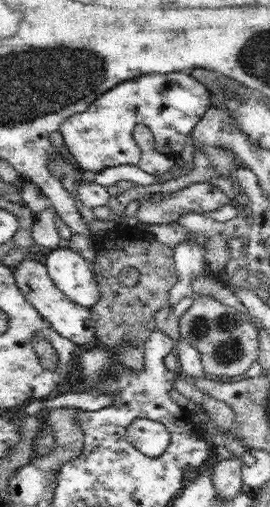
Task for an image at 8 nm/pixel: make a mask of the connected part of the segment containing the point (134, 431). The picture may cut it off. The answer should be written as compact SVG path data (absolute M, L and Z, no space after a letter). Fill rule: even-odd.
M136 419L128 426L126 438L146 456L158 458L170 446L170 432L164 424L150 419Z

